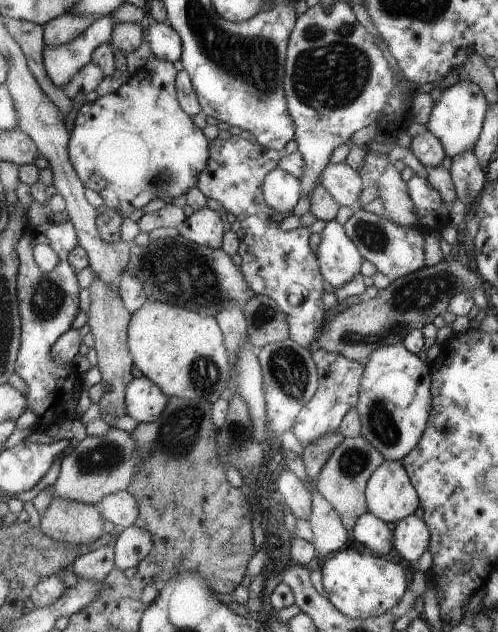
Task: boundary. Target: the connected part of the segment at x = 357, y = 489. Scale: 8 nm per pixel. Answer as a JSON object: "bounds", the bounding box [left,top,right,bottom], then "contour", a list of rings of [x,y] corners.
{"bounds":[315,435,385,532],"contour":[[[360,435],[344,438],[331,452],[316,477],[315,486],[319,495],[331,505],[333,511],[339,515],[343,527],[350,532],[358,518],[367,510],[365,489],[371,473],[381,466],[385,460],[380,452],[373,449],[369,441]]]}

